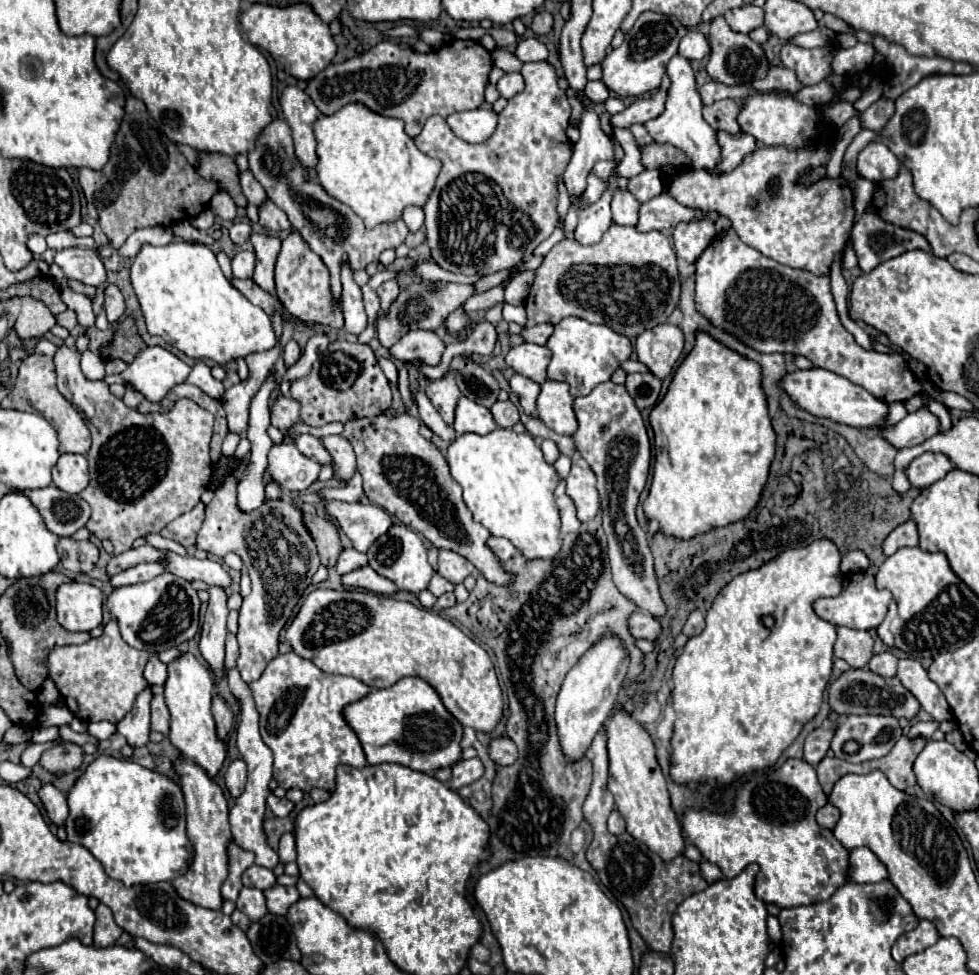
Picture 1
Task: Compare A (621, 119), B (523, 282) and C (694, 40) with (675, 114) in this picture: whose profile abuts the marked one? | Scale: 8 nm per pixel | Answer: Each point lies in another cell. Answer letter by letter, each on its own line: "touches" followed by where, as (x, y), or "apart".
A: touches (665, 101)
B: apart
C: touches (684, 56)

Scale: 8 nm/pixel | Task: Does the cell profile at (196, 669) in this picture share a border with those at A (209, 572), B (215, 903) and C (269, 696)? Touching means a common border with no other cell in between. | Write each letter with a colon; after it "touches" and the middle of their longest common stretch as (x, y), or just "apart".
A: apart
B: touches (197, 764)
C: apart

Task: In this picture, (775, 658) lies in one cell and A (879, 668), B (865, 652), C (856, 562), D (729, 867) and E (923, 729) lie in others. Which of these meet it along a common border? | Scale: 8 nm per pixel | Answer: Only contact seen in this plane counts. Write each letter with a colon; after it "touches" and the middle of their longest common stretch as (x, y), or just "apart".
A: apart
B: touches (834, 642)
C: touches (839, 566)
D: touches (759, 771)
E: apart

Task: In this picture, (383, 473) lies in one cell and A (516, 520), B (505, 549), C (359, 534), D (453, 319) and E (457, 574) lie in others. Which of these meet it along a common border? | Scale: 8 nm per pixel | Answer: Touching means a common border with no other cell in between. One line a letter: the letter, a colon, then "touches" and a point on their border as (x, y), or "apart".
A: touches (463, 499)
B: touches (492, 551)
C: touches (384, 509)
D: apart
E: touches (460, 555)

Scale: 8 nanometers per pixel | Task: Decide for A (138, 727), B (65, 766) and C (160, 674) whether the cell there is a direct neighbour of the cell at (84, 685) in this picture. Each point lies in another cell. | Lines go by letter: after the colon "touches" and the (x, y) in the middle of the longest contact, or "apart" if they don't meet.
A: touches (131, 707)
B: apart
C: touches (143, 672)

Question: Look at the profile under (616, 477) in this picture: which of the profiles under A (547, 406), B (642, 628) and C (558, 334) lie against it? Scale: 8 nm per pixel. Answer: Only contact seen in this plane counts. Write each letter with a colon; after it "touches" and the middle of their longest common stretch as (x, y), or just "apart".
A: touches (575, 416)
B: touches (648, 613)
C: touches (591, 389)

